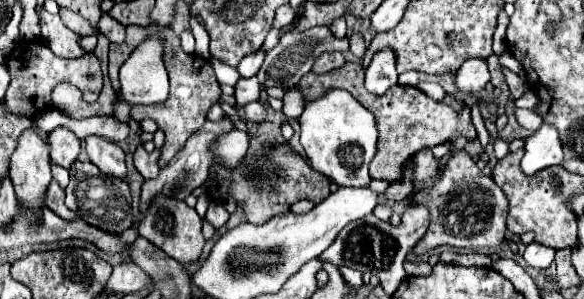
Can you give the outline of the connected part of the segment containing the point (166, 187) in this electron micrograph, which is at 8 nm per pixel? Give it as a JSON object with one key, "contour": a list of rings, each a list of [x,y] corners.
{"contour":[[[224,116],[224,118],[218,120],[218,122],[210,122],[210,120],[204,122],[204,126],[202,126],[196,134],[192,134],[192,136],[188,138],[186,146],[170,160],[170,164],[160,170],[158,178],[144,182],[144,186],[142,186],[142,200],[140,200],[140,218],[142,218],[142,214],[146,212],[148,202],[150,202],[150,198],[152,198],[156,192],[162,192],[162,194],[166,194],[166,196],[184,200],[186,196],[192,194],[194,188],[202,186],[202,184],[206,182],[208,170],[210,170],[210,166],[212,166],[212,162],[214,162],[214,142],[216,142],[222,134],[226,134],[226,132],[230,132],[230,130],[234,130],[234,128],[236,128],[236,126],[234,126],[234,122],[230,120],[230,116]]]}

